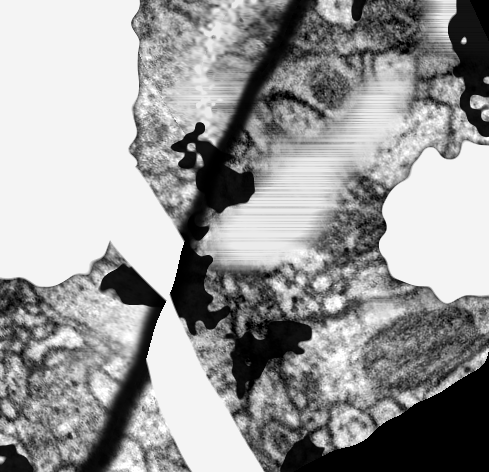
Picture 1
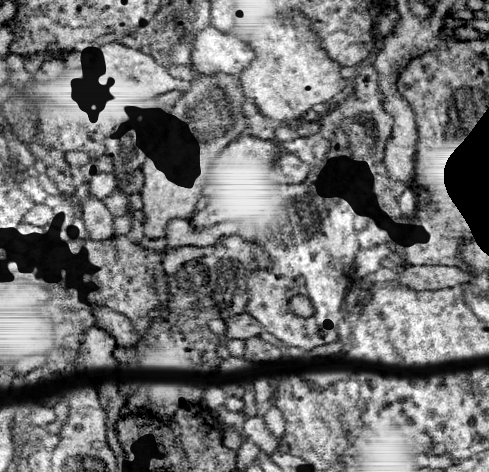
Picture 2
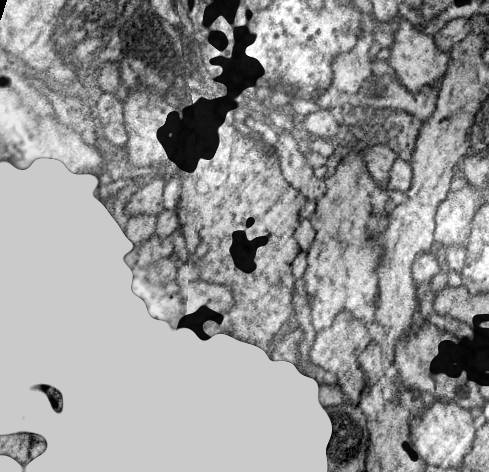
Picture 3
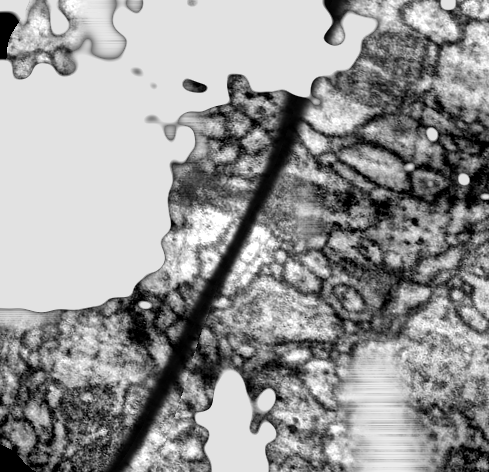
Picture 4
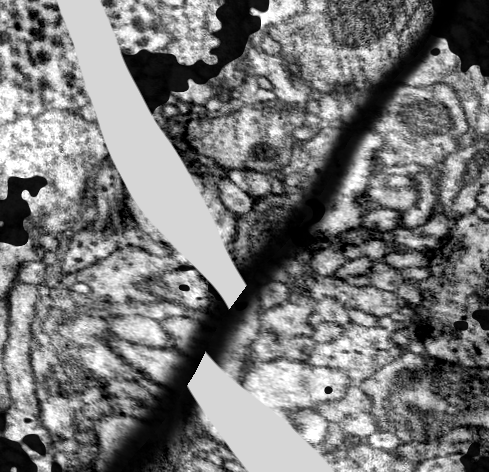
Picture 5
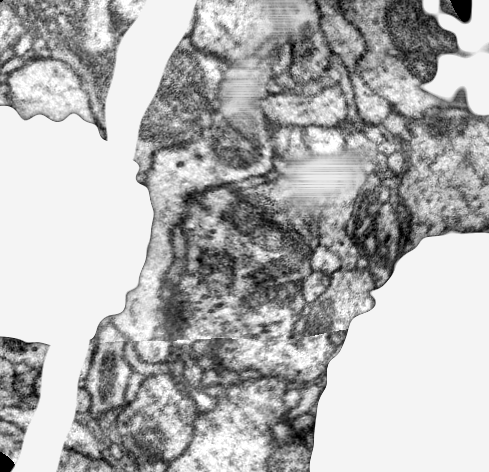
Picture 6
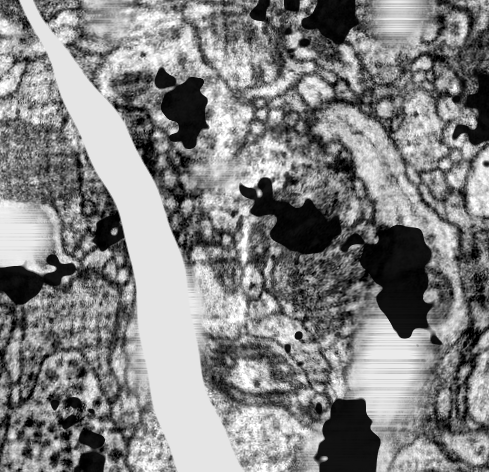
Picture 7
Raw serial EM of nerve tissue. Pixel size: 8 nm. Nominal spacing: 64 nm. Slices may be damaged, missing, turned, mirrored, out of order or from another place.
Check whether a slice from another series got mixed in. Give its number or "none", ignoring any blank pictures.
3

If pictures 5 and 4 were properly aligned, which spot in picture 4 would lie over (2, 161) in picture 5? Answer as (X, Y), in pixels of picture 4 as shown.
(483, 381)

